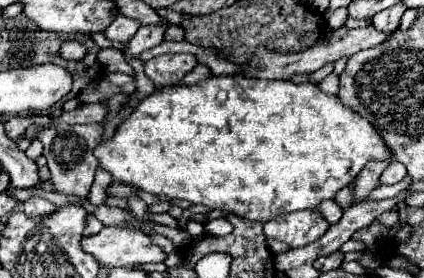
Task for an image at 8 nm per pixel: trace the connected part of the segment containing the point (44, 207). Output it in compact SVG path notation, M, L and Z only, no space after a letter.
M34 195L34 197L30 197L30 199L26 199L26 201L22 203L22 209L24 209L24 213L30 215L30 217L42 217L42 215L48 215L50 211L54 211L54 205L52 205L50 201Z

